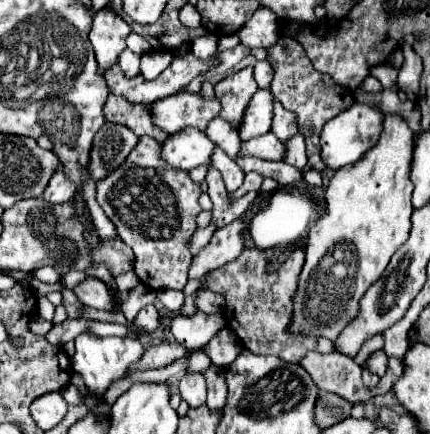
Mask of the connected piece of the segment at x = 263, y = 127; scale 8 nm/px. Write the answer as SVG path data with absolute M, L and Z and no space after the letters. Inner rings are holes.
M259 89L243 113L239 129L241 141L265 135L271 129L271 121L273 121L273 95L269 89Z

